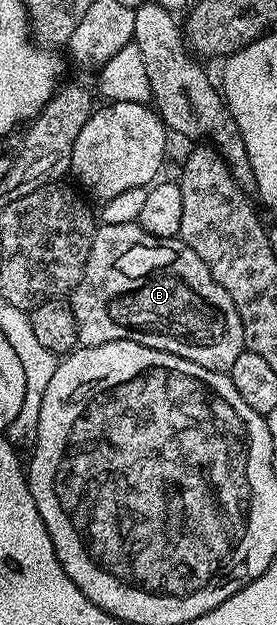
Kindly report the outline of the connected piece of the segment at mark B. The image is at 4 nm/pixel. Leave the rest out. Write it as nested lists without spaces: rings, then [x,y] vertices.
[[[136,222],[101,223],[97,227],[90,246],[90,258],[86,258],[82,278],[70,293],[70,303],[78,326],[78,344],[82,348],[129,340],[181,356],[211,372],[225,374],[231,373],[234,358],[245,351],[238,310],[230,294],[226,294],[221,284],[214,282],[214,274],[210,274],[206,262],[202,262],[202,258],[198,258],[183,240],[158,238],[142,230]]]

